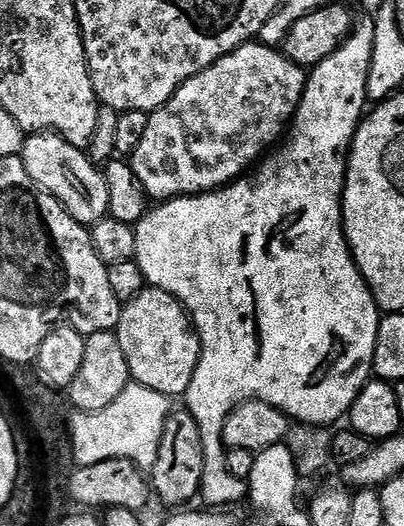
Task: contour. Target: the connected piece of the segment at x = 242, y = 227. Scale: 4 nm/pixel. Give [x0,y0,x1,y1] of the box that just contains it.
[135,18,382,509]

